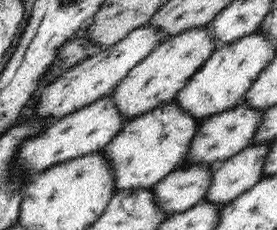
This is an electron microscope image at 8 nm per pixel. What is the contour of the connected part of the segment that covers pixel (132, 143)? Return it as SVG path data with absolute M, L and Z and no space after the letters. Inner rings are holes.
M176 99L128 120L123 130L115 135L115 138L104 148L104 153L110 158L112 168L114 168L116 190L129 190L138 187L152 188L170 172L181 168L201 122L201 118L183 110Z

